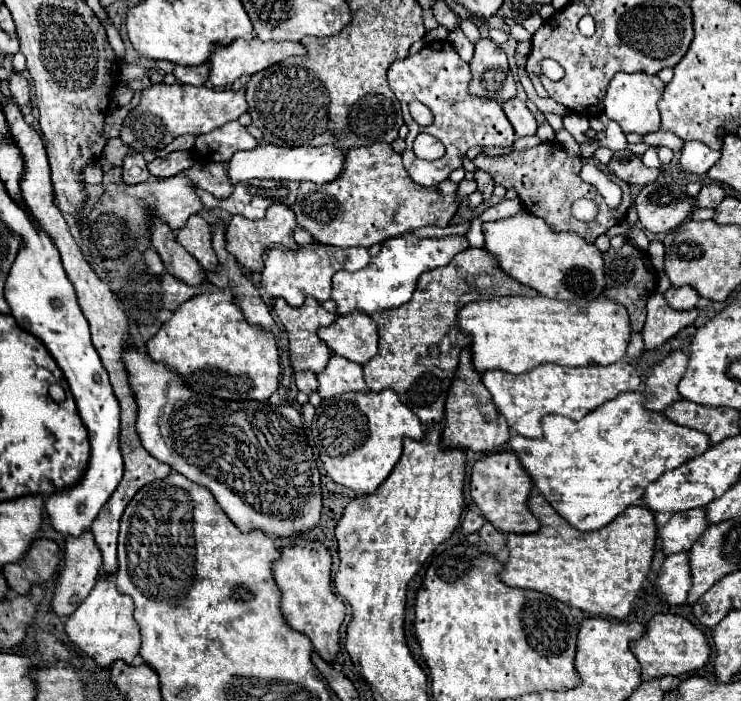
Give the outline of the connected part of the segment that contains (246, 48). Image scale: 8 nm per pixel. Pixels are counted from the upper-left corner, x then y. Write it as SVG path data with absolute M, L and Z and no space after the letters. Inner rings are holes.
M235 39L231 45L215 45L211 59L209 59L209 81L213 87L225 87L231 85L233 81L237 81L241 75L253 75L273 63L279 63L291 55L303 55L305 47L301 43L277 43L277 41L261 41L261 39L253 39L253 41L245 41L245 39Z

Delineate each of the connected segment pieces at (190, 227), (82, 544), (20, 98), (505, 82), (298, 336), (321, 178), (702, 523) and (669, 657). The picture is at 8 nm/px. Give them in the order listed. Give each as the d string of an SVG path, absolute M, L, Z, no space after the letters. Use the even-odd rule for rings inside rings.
M191 215L187 225L177 233L177 243L181 243L205 271L217 269L217 257L211 247L211 225L201 215Z
M85 531L79 537L67 537L65 539L65 567L57 579L55 597L53 597L53 611L59 617L69 617L71 613L75 613L75 609L81 605L81 601L95 587L99 573L101 573L101 551L97 549L93 535L89 531Z
M13 75L13 77L9 79L9 91L11 91L11 95L13 95L15 103L19 105L21 113L23 113L23 115L31 113L31 99L29 99L29 83L27 83L27 79L25 79L23 75Z
M479 39L477 45L475 45L475 55L469 63L471 67L471 83L469 83L469 95L471 97L481 97L481 99L493 99L497 103L503 103L503 101L509 101L511 97L515 97L515 79L513 79L513 73L509 71L509 65L507 65L507 57L505 57L505 51L501 47L497 47L493 41L489 39Z
M307 297L303 307L289 307L285 301L281 299L275 299L275 313L277 317L281 319L285 331L287 331L287 337L289 337L289 353L291 353L291 365L295 371L313 371L313 373L321 373L321 369L325 369L331 353L327 349L327 345L317 337L317 329L319 327L325 327L325 325L331 325L337 315L325 311L313 297Z
M257 145L249 151L237 151L227 169L231 185L249 181L249 179L275 179L275 181L315 181L327 183L339 177L343 167L345 151L333 145L323 147L279 147L279 145Z
M697 507L685 513L673 515L663 527L659 527L663 553L671 555L671 553L689 551L693 543L707 531L707 527L709 527L709 521L705 515L705 507Z
M671 613L655 615L647 625L647 633L641 639L631 641L631 651L641 663L643 681L661 679L665 675L683 675L689 671L697 671L711 657L711 645L705 633L685 617L671 615Z

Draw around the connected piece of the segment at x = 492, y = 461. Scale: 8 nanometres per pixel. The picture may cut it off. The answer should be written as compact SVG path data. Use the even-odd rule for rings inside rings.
M499 451L479 459L471 473L471 497L481 509L483 517L491 521L503 533L535 533L541 529L537 517L533 517L527 499L531 497L533 481L523 469L519 457L513 451Z

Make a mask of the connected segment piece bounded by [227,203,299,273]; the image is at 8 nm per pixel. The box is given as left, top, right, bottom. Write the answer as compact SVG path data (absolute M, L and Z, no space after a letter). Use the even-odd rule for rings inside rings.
M271 205L265 213L263 219L259 221L249 221L241 215L233 215L229 225L227 225L227 251L237 259L237 263L241 267L245 267L247 271L255 273L255 271L263 271L263 251L273 247L273 245L283 245L291 251L297 251L297 243L293 239L293 231L297 227L297 221L295 221L295 213L287 207L287 205Z

